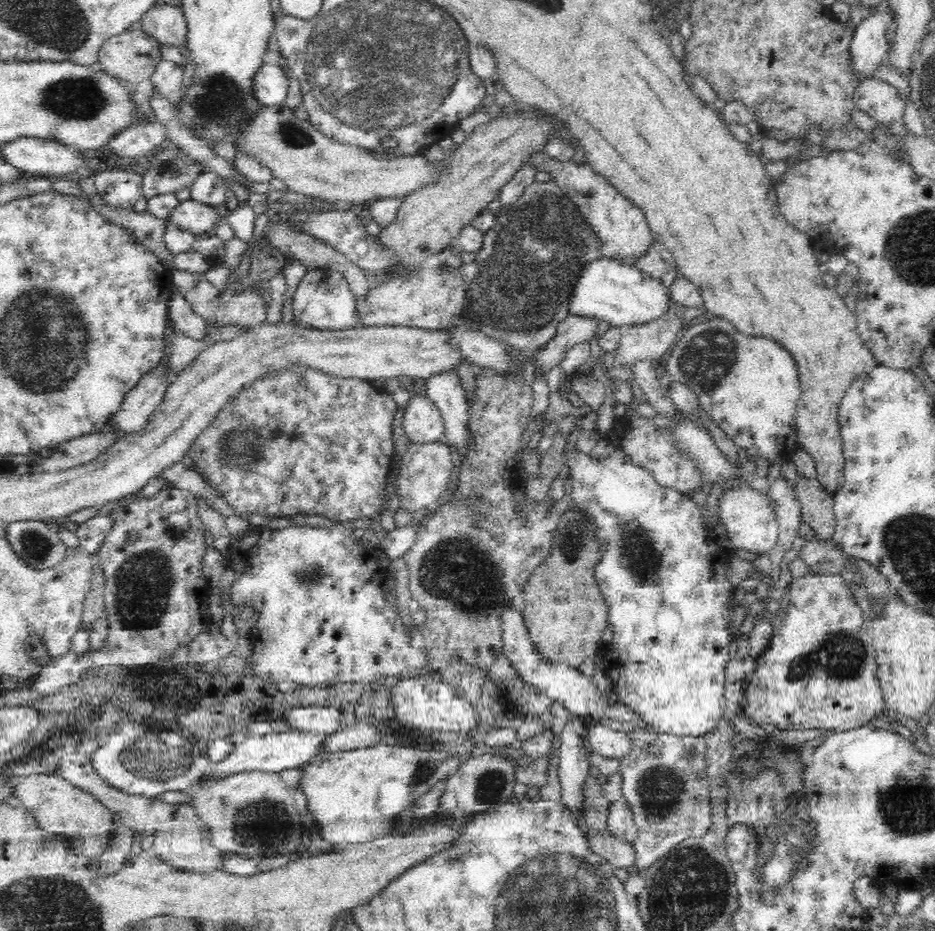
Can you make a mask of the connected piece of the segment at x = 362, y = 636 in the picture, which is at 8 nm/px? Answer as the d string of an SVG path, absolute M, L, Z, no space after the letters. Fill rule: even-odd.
M335 523L334 526L326 528L326 526L314 528L312 526L293 524L287 528L271 529L265 527L265 531L260 527L255 529L256 533L260 534L260 539L248 550L243 550L235 543L240 544L240 537L231 542L231 562L229 566L237 574L236 580L230 586L230 600L232 606L253 606L258 612L258 622L254 626L252 632L248 634L248 639L253 644L253 651L251 657L247 659L249 668L248 671L253 673L253 676L266 676L270 678L270 682L278 682L278 680L290 680L296 684L306 684L306 686L334 686L334 684L344 684L344 682L359 682L366 684L378 680L380 676L396 676L398 678L416 678L416 676L431 676L433 673L427 670L428 659L426 659L426 649L413 648L410 643L410 636L408 636L408 628L404 626L404 622L400 621L400 614L396 605L388 604L388 600L384 598L384 588L390 580L390 570L380 566L380 552L382 548L375 545L367 544L363 539L360 540L354 537L352 528L344 523ZM424 669L425 674L419 674L419 671Z

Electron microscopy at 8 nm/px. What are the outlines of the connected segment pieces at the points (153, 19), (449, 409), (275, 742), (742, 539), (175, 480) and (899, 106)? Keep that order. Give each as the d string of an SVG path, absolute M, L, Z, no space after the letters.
M162 4L150 8L139 21L144 35L154 36L160 45L177 47L187 44L187 22L182 7Z
M451 369L431 375L425 384L426 396L436 403L443 416L446 430L441 442L449 446L453 445L459 454L464 452L464 446L468 442L466 424L468 424L470 407L467 396L464 395L458 370Z
M277 732L271 734L264 734L264 736L256 736L256 738L248 738L246 742L238 744L230 752L230 756L222 762L210 765L209 771L204 775L208 777L224 777L227 775L234 775L238 772L247 772L246 770L260 770L265 772L280 773L286 768L298 768L306 762L310 762L318 750L322 748L322 744L328 742L332 734L314 734L304 732Z
M750 485L733 486L719 499L718 514L718 520L722 521L727 530L729 542L735 549L766 554L776 546L779 537L779 522L777 521L777 509L769 493L758 492Z
M181 461L174 463L170 468L165 468L161 475L167 480L169 487L180 488L195 494L198 499L204 499L213 510L222 515L235 515L235 511L226 499L220 496L217 489L210 486L198 471L190 470Z
M876 77L863 79L858 83L852 103L879 124L903 120L905 100L894 86Z

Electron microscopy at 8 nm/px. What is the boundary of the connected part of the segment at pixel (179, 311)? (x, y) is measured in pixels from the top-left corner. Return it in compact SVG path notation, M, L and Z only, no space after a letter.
M174 288L169 302L169 318L173 319L183 334L196 340L204 340L206 334L206 321L194 313L192 306L186 302L182 294Z

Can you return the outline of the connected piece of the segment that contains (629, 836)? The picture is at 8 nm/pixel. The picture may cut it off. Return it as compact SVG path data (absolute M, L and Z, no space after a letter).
M623 796L610 802L607 830L616 838L626 840L629 843L632 843L639 833L632 807Z

